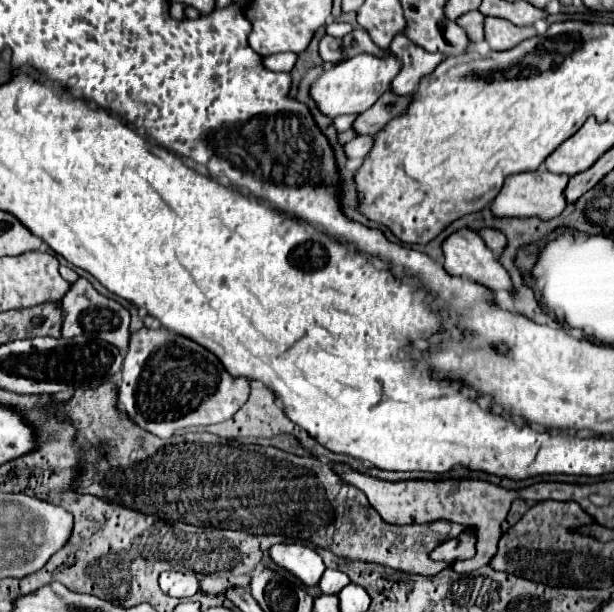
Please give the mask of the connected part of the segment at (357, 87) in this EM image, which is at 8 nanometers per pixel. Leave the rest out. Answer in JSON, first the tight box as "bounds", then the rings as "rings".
{"bounds":[311,52,401,118],"rings":[[[393,52],[385,56],[375,56],[375,54],[359,54],[355,58],[343,60],[329,72],[323,72],[321,78],[311,86],[311,96],[319,104],[319,110],[331,118],[339,114],[361,114],[363,110],[371,108],[377,98],[391,86],[393,78],[401,70],[401,60],[393,56]]]}

